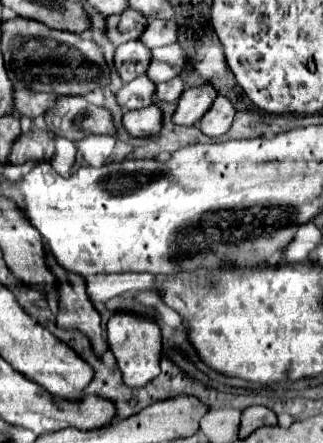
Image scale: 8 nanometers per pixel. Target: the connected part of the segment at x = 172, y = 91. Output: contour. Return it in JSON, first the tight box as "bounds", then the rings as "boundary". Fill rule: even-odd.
{"bounds":[157,76,185,102],"boundary":[[[177,76],[175,80],[169,80],[169,82],[163,82],[157,86],[157,98],[165,100],[165,102],[177,102],[179,96],[183,94],[183,90],[185,90],[185,84]]]}

